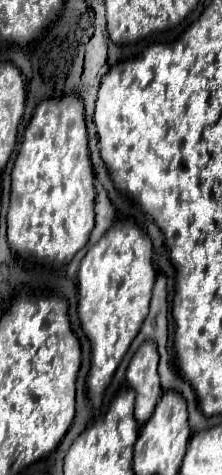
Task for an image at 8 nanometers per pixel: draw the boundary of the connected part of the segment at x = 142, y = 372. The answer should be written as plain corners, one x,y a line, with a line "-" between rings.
145,342
127,368
127,382
137,394
135,420
139,420
139,426
143,426
151,418
151,412
155,410
155,404
163,394
159,384
157,364
159,364
159,354
155,352
155,344

